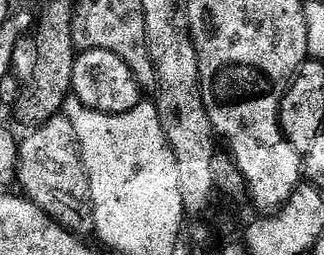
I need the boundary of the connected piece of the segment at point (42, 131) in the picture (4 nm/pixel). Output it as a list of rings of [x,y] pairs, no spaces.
[[[64,116],[48,120],[48,124],[29,131],[18,148],[17,185],[21,193],[65,229],[77,236],[94,234],[94,206],[90,202],[90,181],[78,153],[74,129]]]

